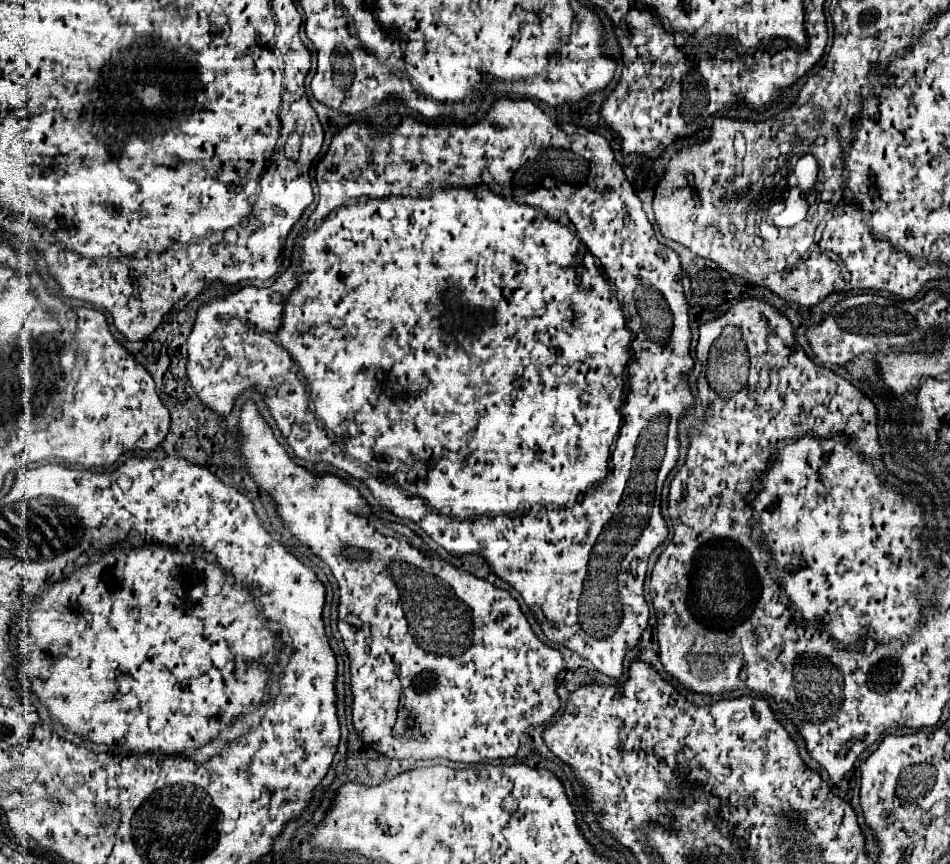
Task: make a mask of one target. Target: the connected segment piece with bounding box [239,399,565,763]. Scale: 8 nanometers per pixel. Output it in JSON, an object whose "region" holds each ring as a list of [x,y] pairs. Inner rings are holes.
{"region":[[[247,399],[247,401],[245,401],[245,403],[243,403],[243,409],[241,409],[241,415],[239,415],[239,457],[241,457],[241,461],[243,461],[243,463],[245,463],[245,469],[247,469],[247,473],[249,473],[249,475],[251,475],[251,479],[253,479],[253,481],[255,481],[255,483],[257,483],[257,485],[259,485],[259,487],[261,487],[261,491],[265,491],[265,493],[267,493],[267,495],[269,495],[269,497],[271,497],[271,499],[273,499],[273,503],[275,503],[275,511],[277,511],[277,517],[279,517],[279,519],[281,519],[281,523],[283,523],[283,527],[287,527],[287,531],[289,531],[289,533],[291,533],[291,535],[293,535],[293,537],[295,537],[295,539],[297,539],[297,541],[299,541],[299,543],[303,543],[303,545],[307,545],[307,547],[309,547],[309,549],[311,549],[311,551],[313,551],[313,553],[315,553],[315,555],[317,555],[317,557],[321,557],[321,559],[323,559],[323,561],[325,561],[325,563],[327,563],[327,565],[329,565],[329,569],[331,569],[331,573],[333,573],[333,577],[335,577],[335,579],[337,579],[337,583],[338,583],[338,586],[339,586],[339,591],[340,591],[340,597],[339,597],[339,606],[338,606],[338,630],[339,630],[339,633],[340,633],[340,634],[341,634],[341,637],[343,637],[343,643],[345,643],[345,647],[347,647],[347,655],[349,655],[349,663],[351,663],[351,693],[353,693],[353,725],[355,725],[355,731],[357,731],[357,735],[359,735],[359,739],[361,739],[361,741],[363,741],[363,743],[365,743],[365,745],[369,745],[369,747],[373,747],[373,749],[375,749],[375,751],[377,751],[377,753],[381,753],[381,755],[385,755],[385,757],[391,757],[391,759],[449,759],[449,761],[459,761],[459,763],[479,763],[479,761],[483,761],[483,759],[507,759],[507,757],[513,757],[513,755],[515,755],[515,753],[517,753],[517,749],[519,749],[519,741],[521,741],[521,735],[523,735],[523,733],[525,733],[525,731],[527,731],[527,729],[531,729],[531,727],[541,727],[541,725],[545,725],[545,723],[547,723],[547,721],[551,721],[551,719],[553,719],[553,715],[555,715],[555,713],[557,713],[557,709],[559,709],[559,695],[557,695],[557,677],[559,677],[559,673],[561,673],[561,671],[563,671],[563,669],[565,669],[565,661],[563,661],[563,657],[561,657],[561,653],[559,653],[559,651],[557,651],[557,649],[553,649],[553,647],[550,647],[550,646],[549,646],[549,645],[547,645],[547,644],[546,644],[546,643],[544,643],[544,642],[542,642],[542,641],[539,641],[539,637],[537,637],[537,635],[535,635],[535,633],[533,633],[533,630],[532,630],[532,628],[531,628],[531,625],[529,625],[529,621],[527,621],[527,618],[526,618],[526,616],[525,616],[525,615],[523,615],[523,613],[521,613],[521,607],[519,607],[519,603],[517,603],[517,601],[515,601],[515,599],[513,599],[513,597],[511,597],[511,595],[509,595],[509,593],[507,593],[507,591],[505,591],[505,589],[497,589],[497,587],[495,587],[495,585],[493,585],[493,583],[489,583],[489,581],[485,581],[485,579],[479,579],[479,577],[475,577],[475,575],[471,575],[471,573],[467,573],[467,571],[461,571],[461,569],[457,569],[457,567],[453,567],[453,565],[451,565],[451,563],[447,563],[447,561],[431,561],[431,559],[429,559],[429,555],[427,555],[427,553],[425,553],[425,551],[421,551],[421,547],[419,547],[419,545],[421,545],[421,539],[419,539],[419,537],[417,537],[417,535],[415,535],[415,533],[413,533],[413,531],[411,531],[411,529],[409,529],[409,527],[407,527],[407,525],[401,525],[401,523],[393,523],[393,521],[385,521],[385,519],[381,519],[381,517],[379,517],[379,515],[371,515],[371,517],[367,517],[367,516],[368,516],[368,515],[361,515],[361,514],[360,514],[360,513],[361,513],[361,512],[371,512],[371,507],[370,507],[370,506],[369,506],[369,503],[367,503],[367,501],[365,501],[365,499],[363,499],[363,497],[361,497],[361,493],[359,493],[359,489],[357,489],[357,487],[353,487],[353,485],[351,485],[351,483],[349,483],[349,481],[347,481],[347,479],[343,479],[343,477],[337,477],[337,475],[333,475],[333,473],[323,473],[323,475],[313,475],[313,473],[311,473],[311,471],[307,471],[307,469],[305,469],[305,467],[299,467],[299,465],[297,465],[297,463],[295,463],[295,461],[293,461],[293,459],[291,459],[291,457],[289,457],[289,455],[287,455],[287,451],[285,451],[285,449],[283,449],[283,447],[281,447],[281,445],[279,445],[279,443],[277,443],[277,439],[275,439],[275,437],[273,437],[273,431],[271,431],[271,427],[269,427],[269,423],[267,423],[267,421],[265,421],[265,419],[263,419],[263,417],[261,417],[261,413],[259,413],[259,409],[257,409],[257,405],[255,405],[255,401],[253,401],[253,399]],[[349,613],[353,613],[353,615],[355,615],[355,617],[357,617],[357,619],[359,619],[359,633],[355,633],[355,629],[351,629],[351,625],[349,625],[349,623],[346,623],[346,622],[345,622],[345,621],[344,621],[344,620],[343,620],[343,619],[344,619],[344,618],[345,618],[345,617],[346,617],[346,616],[347,616],[347,615],[348,615],[348,614],[349,614]],[[427,669],[433,669],[433,671],[435,671],[435,673],[437,673],[437,677],[439,677],[439,681],[437,681],[437,683],[435,683],[435,685],[431,685],[431,673],[425,673],[425,675],[423,675],[423,677],[415,677],[415,675],[417,675],[417,673],[421,673],[421,671],[427,671]],[[401,695],[403,695],[403,697],[405,697],[405,707],[407,707],[407,709],[409,709],[409,711],[411,711],[411,715],[413,715],[413,717],[415,717],[415,723],[413,723],[413,727],[415,727],[415,729],[419,729],[419,731],[421,731],[421,733],[425,733],[425,737],[427,737],[427,741],[421,741],[421,743],[419,743],[419,741],[417,741],[417,739],[415,739],[415,737],[411,737],[411,735],[409,735],[409,733],[403,733],[403,735],[401,735],[401,737],[397,737],[397,735],[395,735],[395,733],[393,733],[393,729],[395,729],[395,723],[397,723],[397,715],[399,715],[399,703],[401,703]]]}

